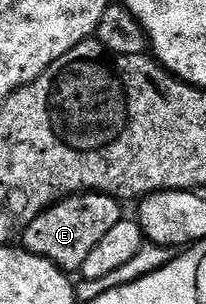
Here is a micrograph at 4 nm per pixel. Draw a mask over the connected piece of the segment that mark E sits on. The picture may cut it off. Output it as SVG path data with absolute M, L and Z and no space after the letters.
M90 193L85 197L72 197L61 201L55 207L43 211L30 226L25 229L22 236L23 250L31 255L50 261L65 273L83 272L86 257L94 253L94 247L118 225L122 218L121 200L113 199L110 195Z

